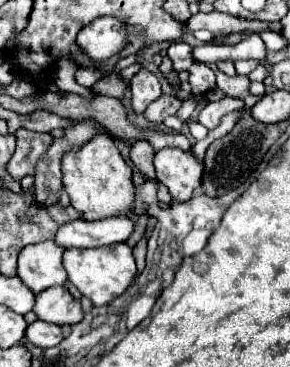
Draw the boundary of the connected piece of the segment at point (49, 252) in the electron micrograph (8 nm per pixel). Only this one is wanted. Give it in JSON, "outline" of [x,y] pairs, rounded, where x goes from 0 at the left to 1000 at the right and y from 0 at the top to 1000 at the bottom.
{"outline":[[[186,657],[97,668],[69,684],[55,749],[117,798],[145,798],[179,777],[221,777],[228,733],[214,728],[214,689],[221,678],[200,673]]]}

